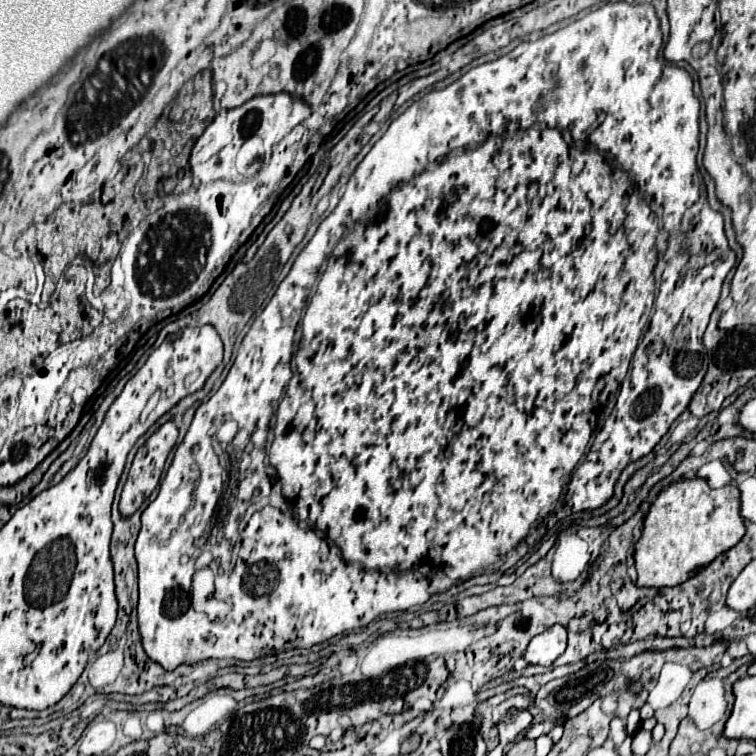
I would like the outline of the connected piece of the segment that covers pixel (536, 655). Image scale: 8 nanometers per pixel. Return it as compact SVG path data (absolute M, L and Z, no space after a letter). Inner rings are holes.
M554 624L546 632L530 640L524 658L528 664L552 666L552 662L560 654L564 654L564 650L566 650L566 628L562 624Z

